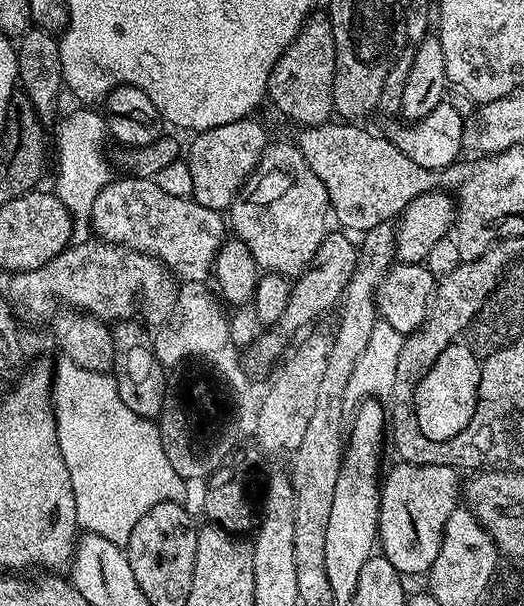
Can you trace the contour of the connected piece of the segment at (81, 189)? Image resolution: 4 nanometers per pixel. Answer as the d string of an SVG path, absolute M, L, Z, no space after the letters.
M77 106L77 109L67 113L59 122L57 132L57 176L55 178L55 187L53 192L68 210L68 214L72 218L71 241L72 245L85 243L90 241L92 235L91 208L94 207L96 196L103 188L112 181L113 169L105 160L105 138L107 142L107 127L104 115L95 108L89 106Z

